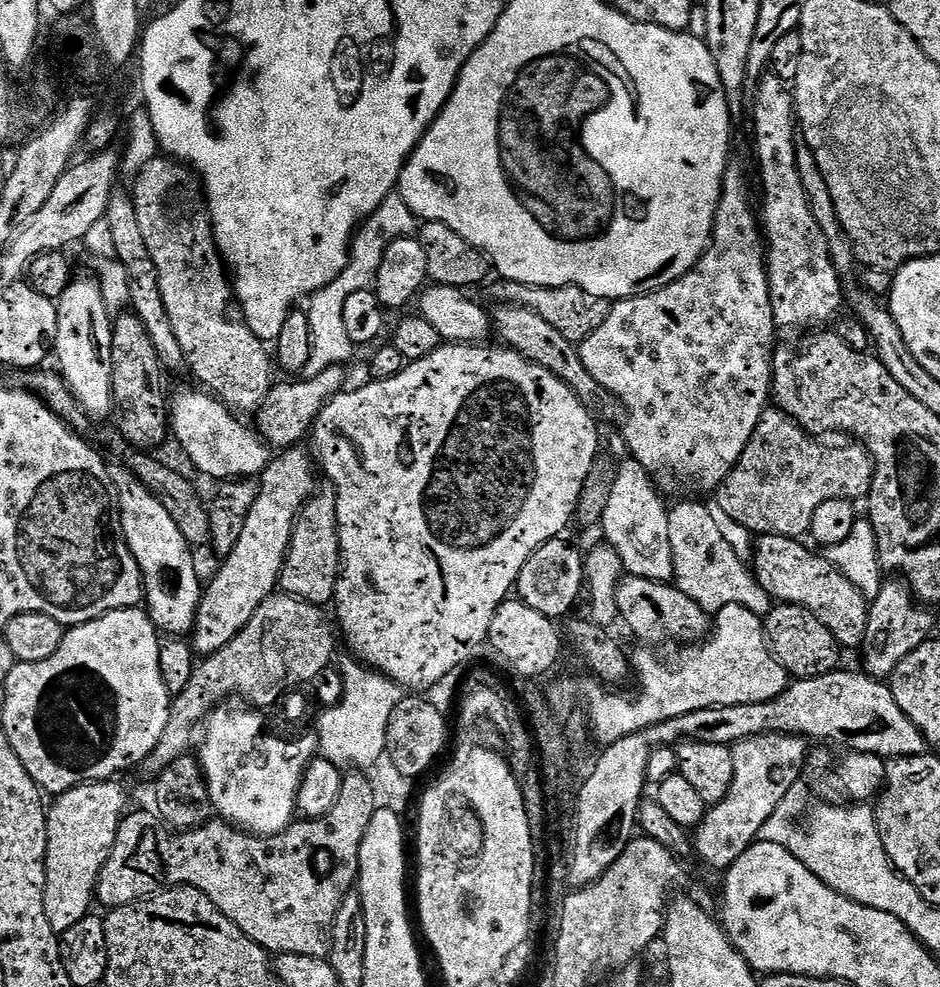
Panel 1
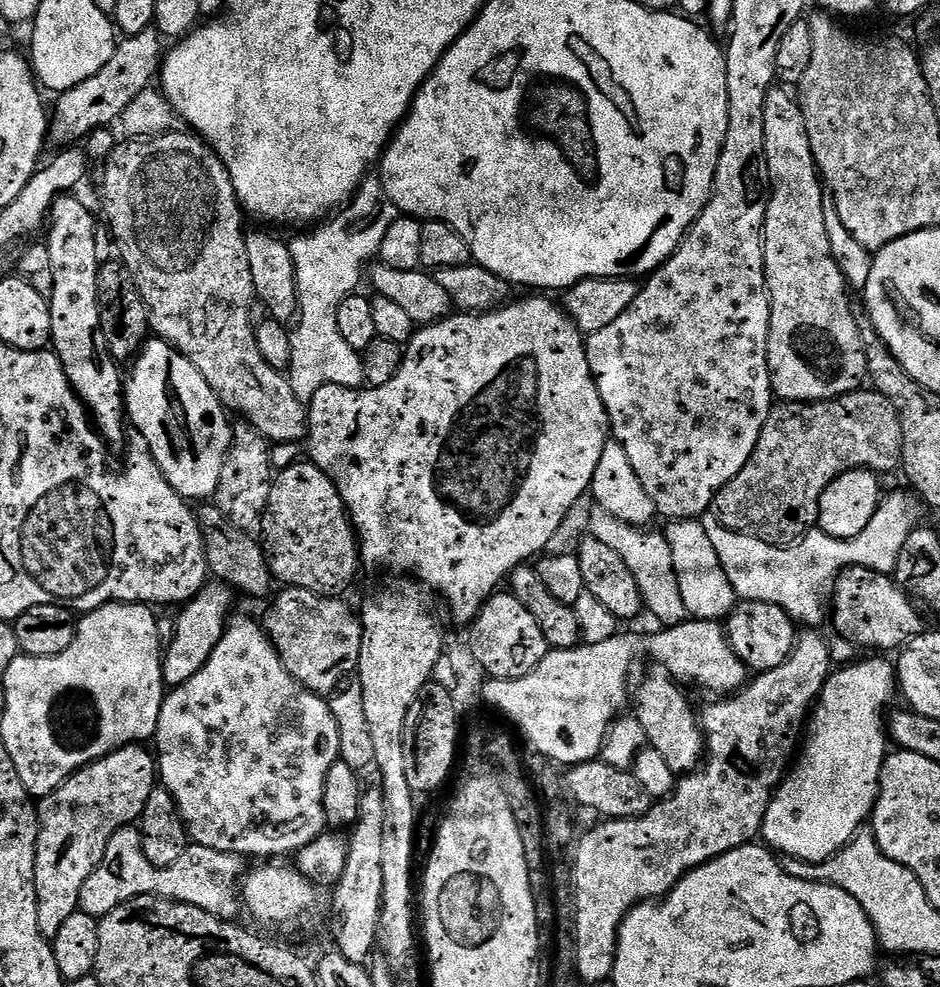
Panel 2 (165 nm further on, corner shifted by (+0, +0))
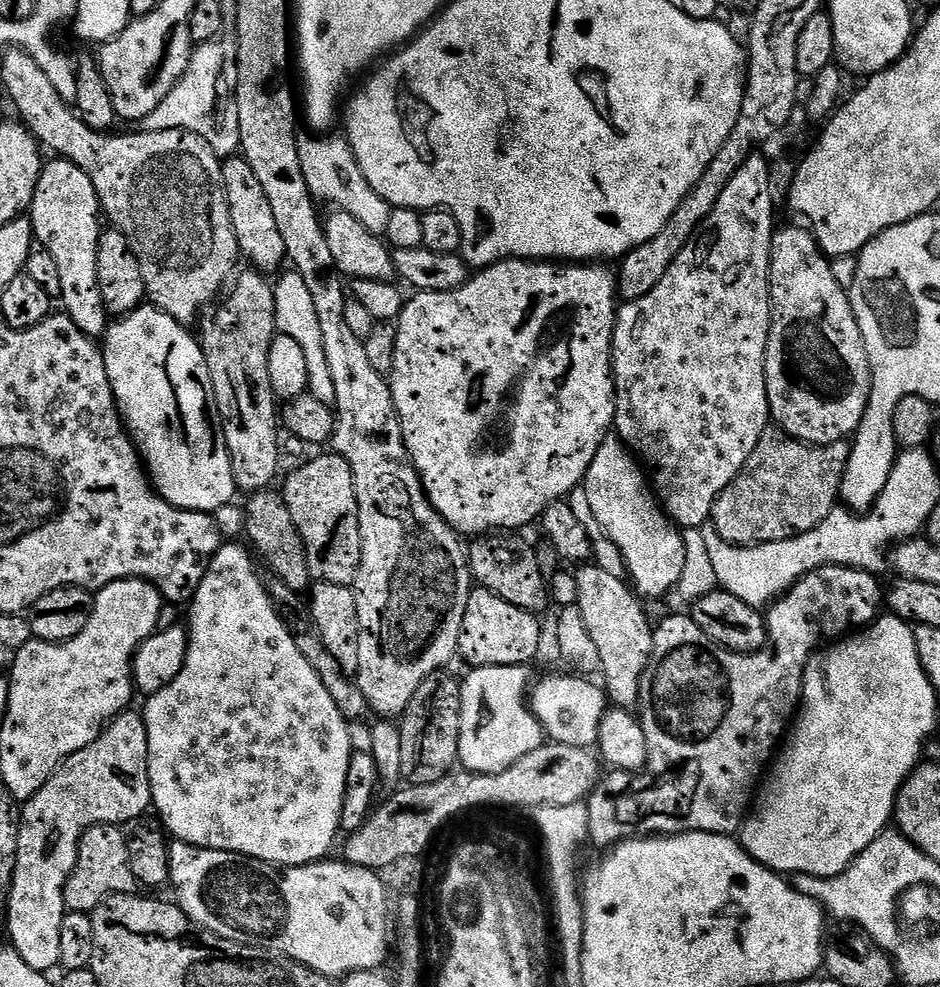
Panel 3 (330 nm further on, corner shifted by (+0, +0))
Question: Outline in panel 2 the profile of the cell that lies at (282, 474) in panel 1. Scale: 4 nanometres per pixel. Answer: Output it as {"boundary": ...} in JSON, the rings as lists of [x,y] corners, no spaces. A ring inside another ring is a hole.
{"boundary":[[[209,582],[204,585],[201,592],[193,600],[179,609],[176,616],[176,629],[174,638],[166,646],[164,658],[165,685],[175,686],[194,678],[206,666],[210,654],[214,654],[214,646],[224,636],[230,617],[233,615],[232,596],[233,589],[223,582]]]}

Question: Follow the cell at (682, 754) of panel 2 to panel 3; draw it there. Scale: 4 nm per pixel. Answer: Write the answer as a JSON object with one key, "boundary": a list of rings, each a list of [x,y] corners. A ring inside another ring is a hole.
{"boundary":[[[594,562],[577,567],[574,575],[578,582],[578,598],[575,607],[579,608],[582,614],[582,622],[586,622],[586,634],[590,634],[594,646],[598,649],[600,659],[598,668],[599,671],[604,671],[602,684],[608,693],[608,699],[615,707],[635,709],[640,702],[640,683],[648,665],[648,656],[652,653],[654,624],[653,621],[648,621],[648,616],[644,613],[645,601],[636,595],[627,579],[614,578],[614,574],[602,570]]]}

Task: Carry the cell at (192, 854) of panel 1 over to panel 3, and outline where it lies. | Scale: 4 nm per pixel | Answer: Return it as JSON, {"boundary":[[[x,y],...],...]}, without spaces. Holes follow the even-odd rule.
{"boundary":[[[115,823],[95,824],[84,832],[78,850],[78,862],[66,882],[64,907],[68,912],[91,913],[107,896],[132,894],[137,891],[138,881],[130,866],[128,837],[123,827]]]}

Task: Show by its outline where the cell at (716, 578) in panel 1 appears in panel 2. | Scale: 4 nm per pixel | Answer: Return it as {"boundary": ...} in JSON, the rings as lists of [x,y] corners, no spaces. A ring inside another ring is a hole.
{"boundary":[[[673,520],[665,527],[664,533],[670,542],[671,554],[674,555],[674,566],[678,574],[679,590],[682,602],[691,617],[699,620],[722,620],[732,612],[738,603],[736,591],[730,585],[726,572],[722,570],[718,554],[701,521]]]}

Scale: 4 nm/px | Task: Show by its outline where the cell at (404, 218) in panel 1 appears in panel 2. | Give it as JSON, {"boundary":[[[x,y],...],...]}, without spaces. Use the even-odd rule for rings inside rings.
{"boundary":[[[369,174],[365,176],[355,196],[343,205],[335,214],[329,215],[323,222],[317,223],[311,230],[304,230],[301,236],[290,240],[294,270],[297,276],[298,306],[300,311],[298,319],[290,332],[292,350],[290,362],[286,369],[286,375],[294,393],[305,402],[311,402],[314,394],[322,390],[322,386],[346,386],[347,388],[359,388],[365,383],[364,361],[361,353],[354,350],[354,346],[346,343],[338,331],[338,306],[347,296],[353,295],[360,284],[360,279],[365,279],[366,269],[379,257],[382,238],[386,238],[386,230],[394,226],[398,213],[394,202],[386,194],[384,184],[379,175]]]}

